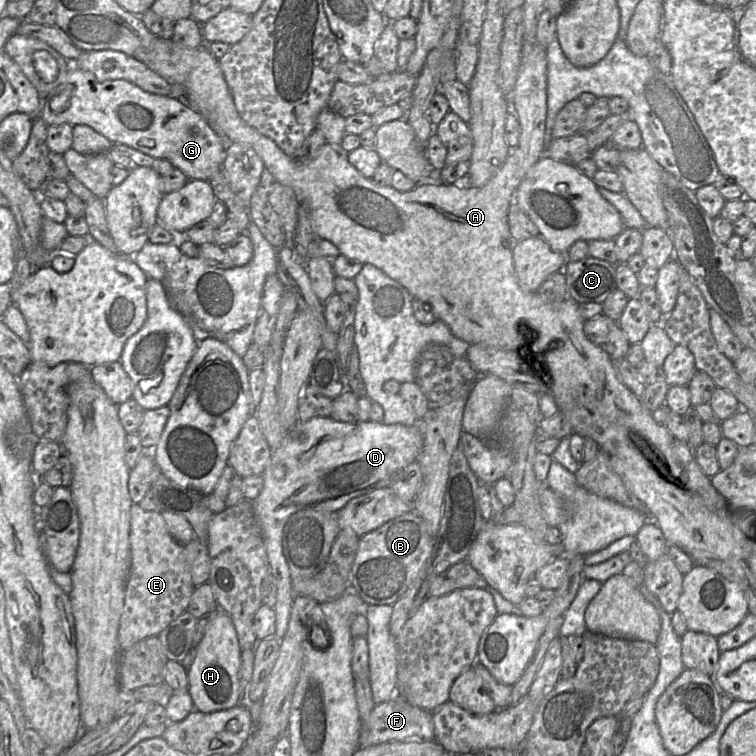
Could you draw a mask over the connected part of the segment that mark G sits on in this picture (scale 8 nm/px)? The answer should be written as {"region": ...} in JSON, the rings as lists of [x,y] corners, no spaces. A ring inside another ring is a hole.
{"region":[[[69,61],[69,70],[66,76],[65,84],[70,84],[73,86],[73,89],[70,90],[70,99],[62,107],[62,110],[54,110],[52,106],[50,106],[50,94],[44,98],[44,106],[41,112],[41,118],[48,126],[59,126],[62,124],[70,124],[72,126],[78,124],[84,124],[91,128],[93,128],[96,132],[105,136],[109,139],[113,144],[125,144],[131,148],[134,148],[144,154],[147,154],[151,157],[155,157],[158,159],[168,160],[176,169],[180,169],[189,180],[207,180],[217,171],[222,169],[223,162],[226,157],[226,147],[227,141],[222,139],[208,124],[207,120],[197,112],[193,107],[191,107],[185,100],[178,100],[175,98],[171,98],[169,96],[161,96],[153,93],[149,93],[139,88],[138,86],[126,81],[126,80],[108,80],[103,82],[98,82],[93,73],[81,70],[76,66],[75,61]]]}

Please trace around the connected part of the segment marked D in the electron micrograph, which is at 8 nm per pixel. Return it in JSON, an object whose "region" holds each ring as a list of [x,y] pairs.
{"region":[[[314,417],[298,422],[288,431],[281,445],[273,451],[262,474],[262,490],[252,501],[264,538],[270,572],[277,585],[273,637],[281,640],[285,636],[294,599],[290,570],[282,548],[283,530],[290,516],[307,508],[338,513],[352,499],[389,487],[404,467],[416,461],[422,444],[421,420],[413,425],[387,425],[371,421],[345,423],[331,417]]]}

